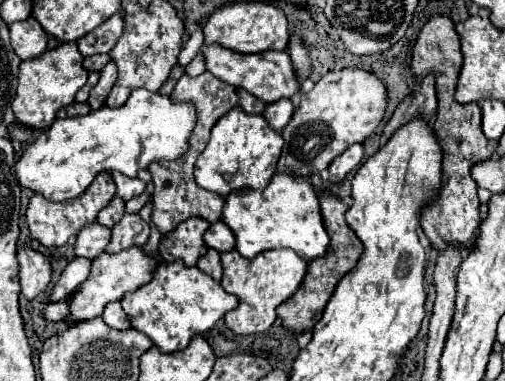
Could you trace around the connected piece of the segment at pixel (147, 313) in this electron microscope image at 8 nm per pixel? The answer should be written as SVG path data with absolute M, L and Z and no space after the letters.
M173 261L159 263L153 273L153 279L147 285L125 295L121 303L109 303L101 317L111 329L127 331L129 327L133 327L145 333L163 353L173 353L185 349L193 335L213 329L217 321L223 319L223 315L237 305L239 297L227 293L215 279L207 277L207 273L197 267L187 267L183 265L183 261Z

